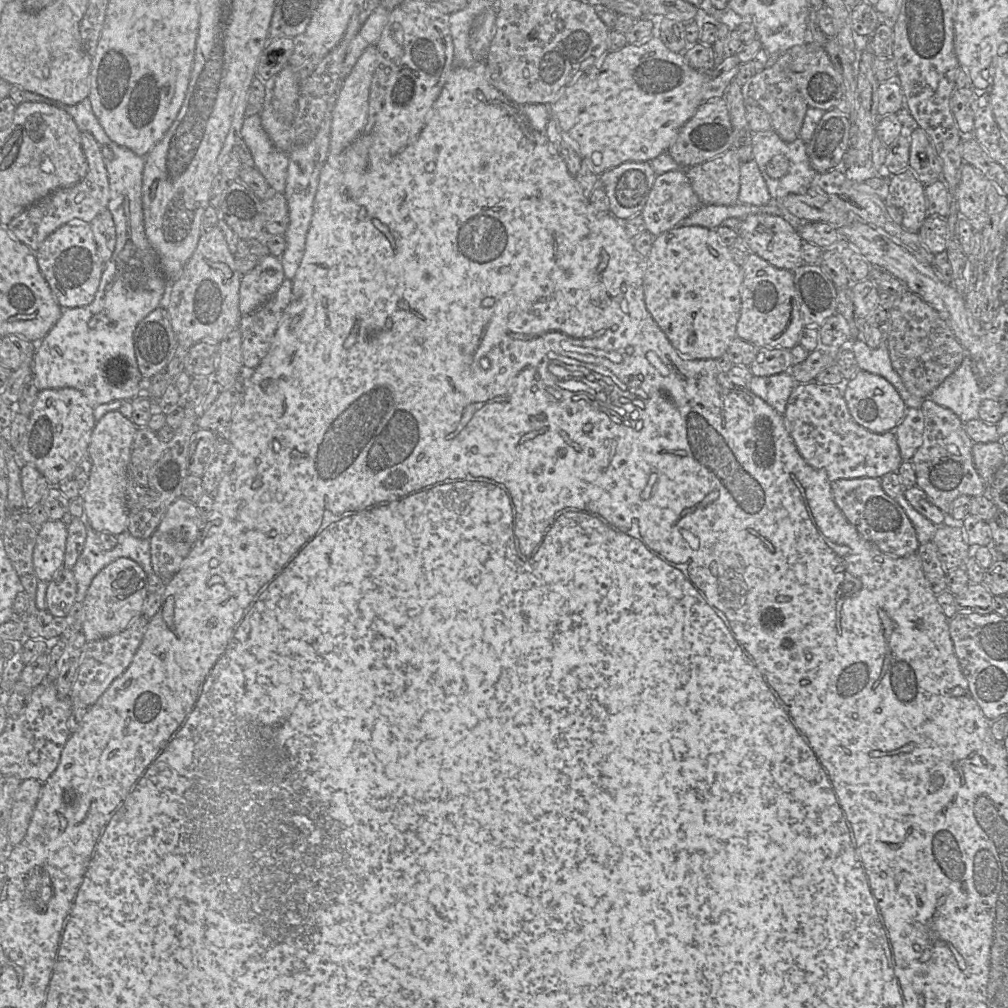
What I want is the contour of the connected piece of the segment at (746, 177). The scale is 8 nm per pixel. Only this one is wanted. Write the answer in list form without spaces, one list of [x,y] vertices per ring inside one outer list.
[[[754,160],[740,163],[738,203],[761,206],[771,202],[765,180]]]

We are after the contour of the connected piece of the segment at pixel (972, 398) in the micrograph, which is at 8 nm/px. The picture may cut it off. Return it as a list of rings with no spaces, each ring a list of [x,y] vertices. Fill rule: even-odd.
[[[966,354],[960,366],[928,398],[950,409],[963,423],[979,418],[984,391],[974,373],[972,357]]]

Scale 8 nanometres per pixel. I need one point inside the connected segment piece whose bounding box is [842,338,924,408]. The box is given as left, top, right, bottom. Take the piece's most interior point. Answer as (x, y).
(877, 360)

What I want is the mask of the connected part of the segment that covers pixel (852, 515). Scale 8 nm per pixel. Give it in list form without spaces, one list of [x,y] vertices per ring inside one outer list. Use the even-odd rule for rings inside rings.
[[[862,477],[830,481],[834,502],[846,520],[869,542],[887,555],[916,554],[920,543],[909,517],[881,486],[880,478]]]

